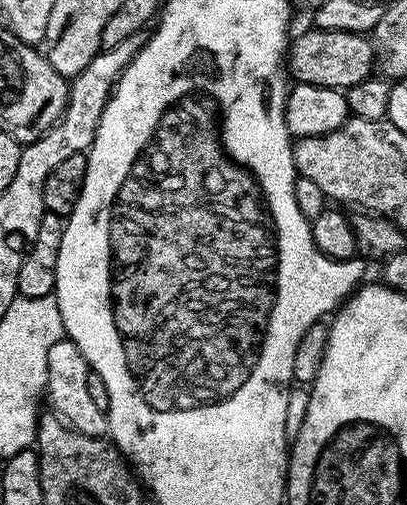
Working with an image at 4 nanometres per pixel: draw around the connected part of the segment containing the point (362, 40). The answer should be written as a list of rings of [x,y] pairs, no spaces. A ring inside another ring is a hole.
[[[310,29],[290,40],[285,56],[285,67],[295,83],[321,85],[343,91],[357,85],[357,81],[372,78],[377,67],[374,42],[367,35]]]

